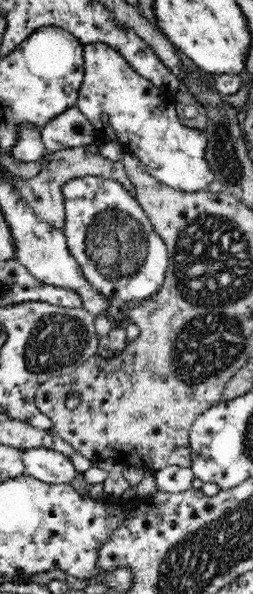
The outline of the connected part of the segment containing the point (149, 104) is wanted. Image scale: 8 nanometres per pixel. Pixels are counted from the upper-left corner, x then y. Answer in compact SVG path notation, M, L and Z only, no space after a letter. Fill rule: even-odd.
M89 43L83 46L83 58L84 58L84 69L85 76L83 77L82 85L79 89L78 94L78 105L77 108L79 111L84 114L90 121L91 124L95 127L95 137L97 140L102 140L103 142L117 141L122 144L122 147L126 152L134 154L138 159L146 166L150 175L154 176L158 181L161 181L163 184L169 185L172 189L182 190L186 193L192 193L197 191L202 191L208 189L208 185L214 181L214 172L210 167L208 160L206 160L206 149L207 149L207 139L202 130L192 129L183 124L183 121L180 119L177 110L175 109L175 101L173 96L169 91L164 91L158 86L154 85L150 80L147 80L145 77L142 77L126 60L125 57L116 50L113 46L110 46L106 43Z

